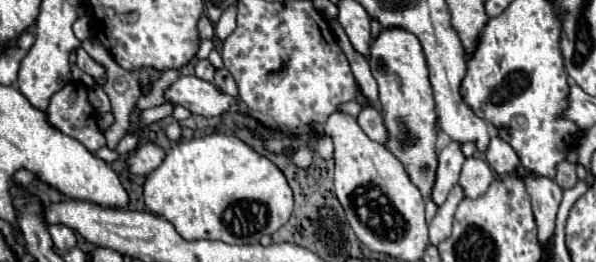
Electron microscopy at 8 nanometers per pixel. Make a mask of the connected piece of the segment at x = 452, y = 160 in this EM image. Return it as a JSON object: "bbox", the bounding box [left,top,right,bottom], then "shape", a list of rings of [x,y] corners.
{"bbox":[434,141,466,205],"shape":[[[452,141],[438,153],[440,165],[438,165],[438,177],[434,185],[434,201],[442,205],[446,201],[448,191],[458,183],[460,169],[466,161],[466,155],[462,153],[462,143]]]}

